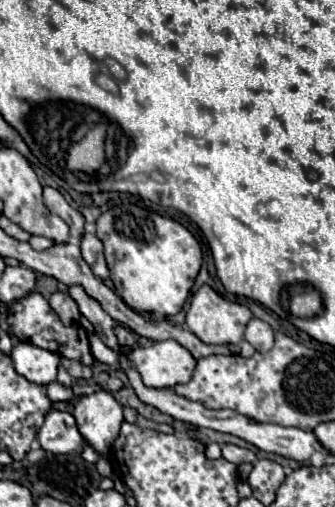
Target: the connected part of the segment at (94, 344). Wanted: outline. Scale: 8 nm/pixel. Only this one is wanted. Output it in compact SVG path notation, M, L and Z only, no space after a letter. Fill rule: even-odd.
M92 333L88 339L90 339L90 351L92 351L92 355L94 355L96 361L106 363L106 365L116 365L116 363L118 363L118 355L114 355L114 351L110 351L110 349L98 339L98 335Z

